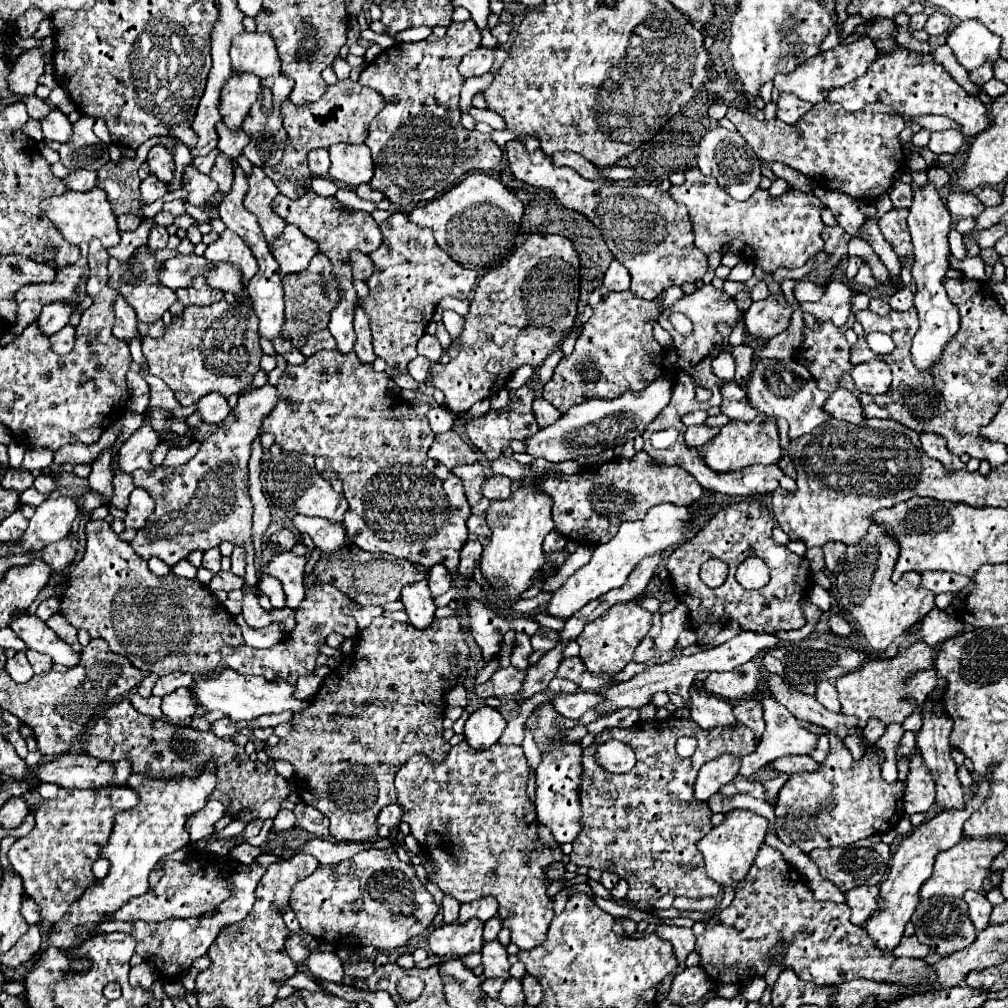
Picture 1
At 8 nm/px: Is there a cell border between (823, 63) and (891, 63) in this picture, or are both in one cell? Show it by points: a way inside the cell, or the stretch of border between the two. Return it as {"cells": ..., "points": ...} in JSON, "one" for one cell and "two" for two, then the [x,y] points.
{"cells":"two","points":[[827,101],[828,94],[832,90],[844,87],[856,78],[866,74],[872,62],[876,60],[878,52]]}

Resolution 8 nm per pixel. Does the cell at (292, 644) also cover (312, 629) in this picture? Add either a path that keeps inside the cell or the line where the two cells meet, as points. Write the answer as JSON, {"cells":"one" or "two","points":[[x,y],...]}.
{"cells":"one","points":[[297,637]]}

